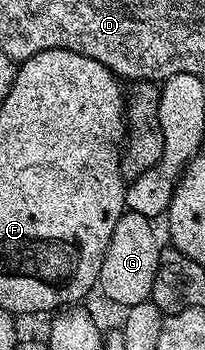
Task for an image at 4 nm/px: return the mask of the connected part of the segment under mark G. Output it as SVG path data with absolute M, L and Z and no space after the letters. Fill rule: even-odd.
M128 210L117 220L97 283L100 292L102 290L112 305L128 308L150 299L161 249L153 226L154 223L149 218Z

